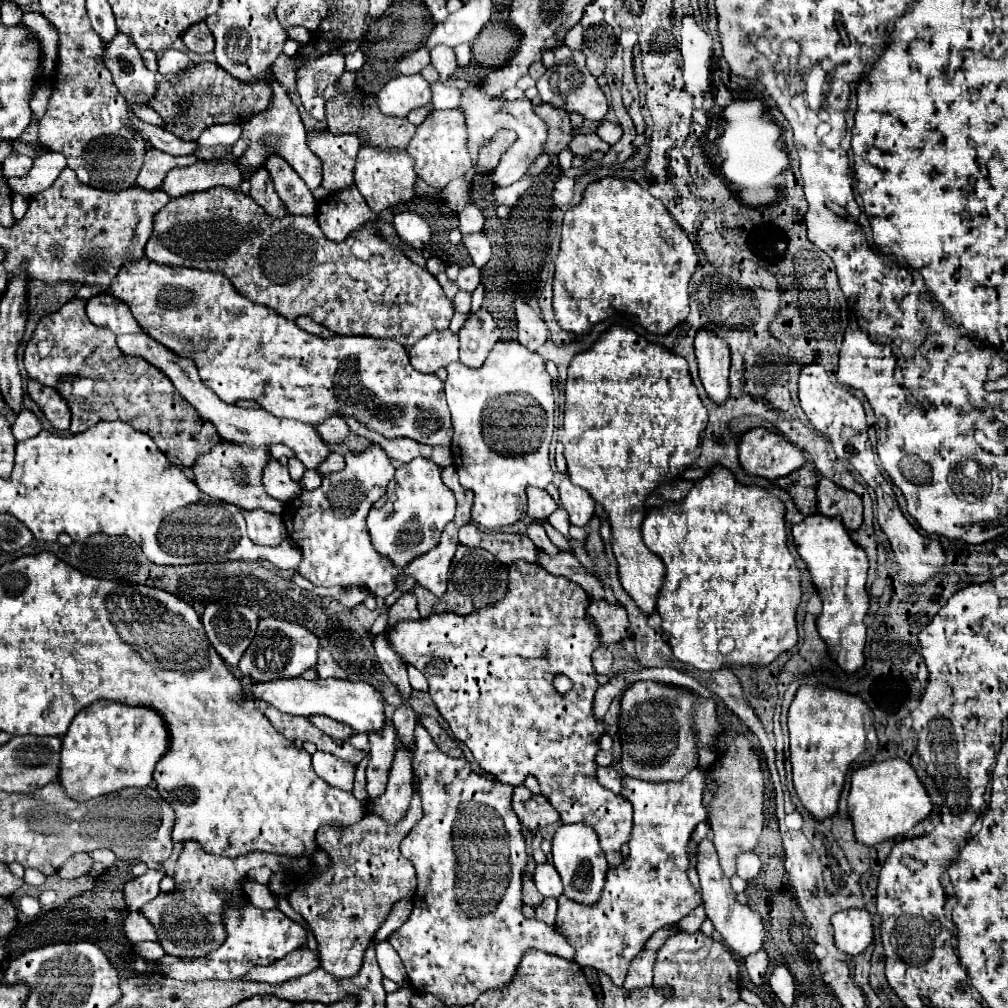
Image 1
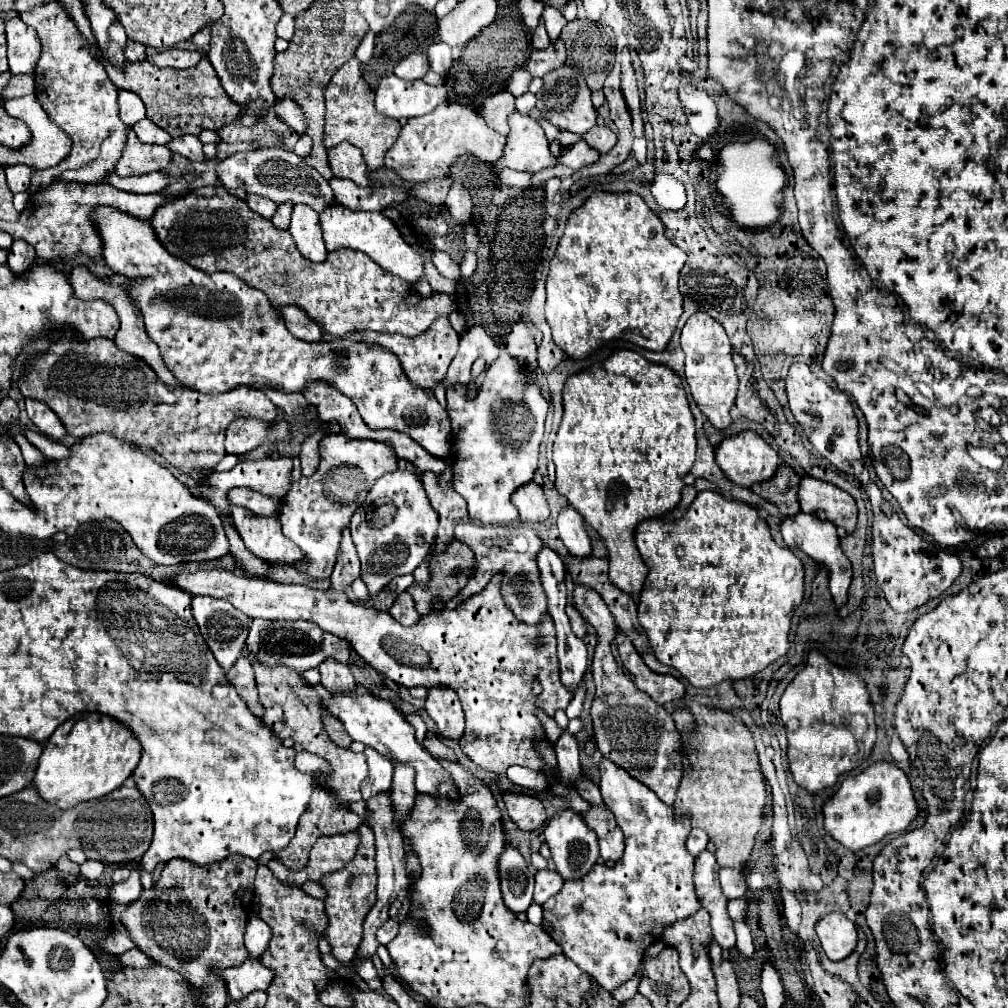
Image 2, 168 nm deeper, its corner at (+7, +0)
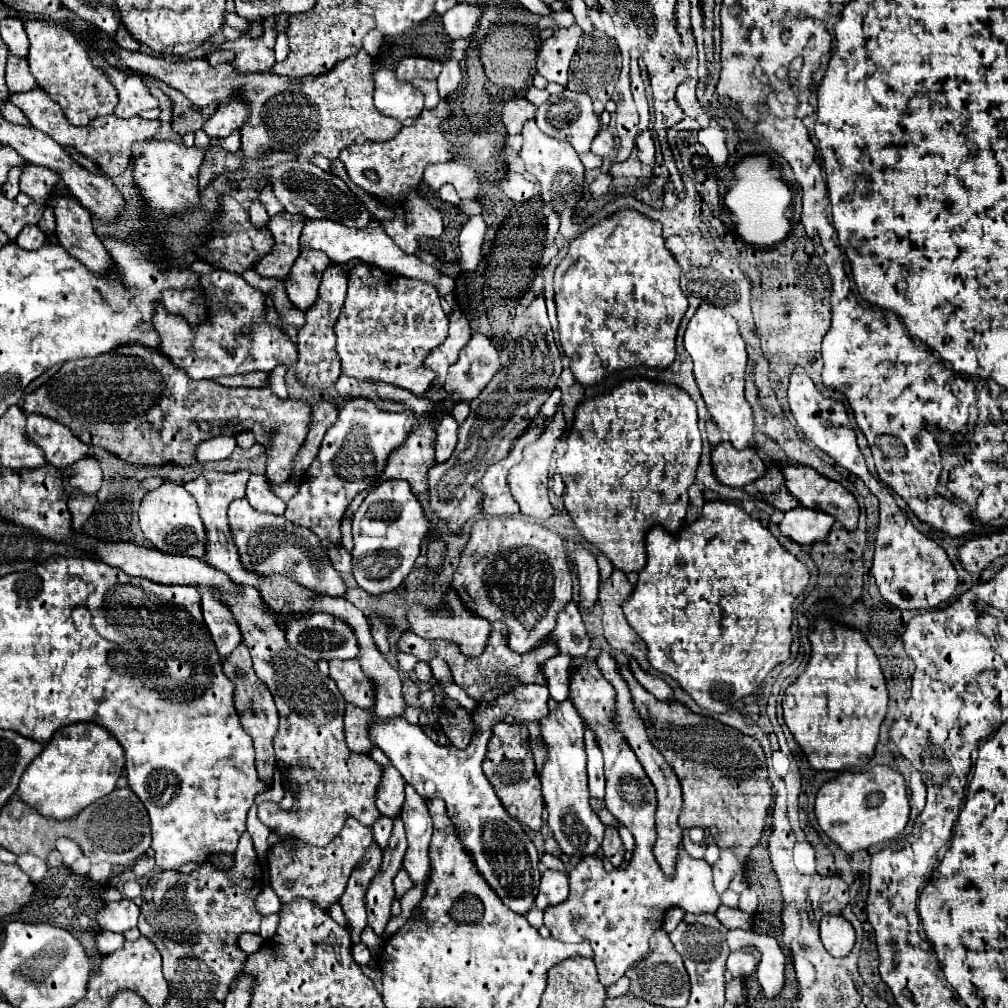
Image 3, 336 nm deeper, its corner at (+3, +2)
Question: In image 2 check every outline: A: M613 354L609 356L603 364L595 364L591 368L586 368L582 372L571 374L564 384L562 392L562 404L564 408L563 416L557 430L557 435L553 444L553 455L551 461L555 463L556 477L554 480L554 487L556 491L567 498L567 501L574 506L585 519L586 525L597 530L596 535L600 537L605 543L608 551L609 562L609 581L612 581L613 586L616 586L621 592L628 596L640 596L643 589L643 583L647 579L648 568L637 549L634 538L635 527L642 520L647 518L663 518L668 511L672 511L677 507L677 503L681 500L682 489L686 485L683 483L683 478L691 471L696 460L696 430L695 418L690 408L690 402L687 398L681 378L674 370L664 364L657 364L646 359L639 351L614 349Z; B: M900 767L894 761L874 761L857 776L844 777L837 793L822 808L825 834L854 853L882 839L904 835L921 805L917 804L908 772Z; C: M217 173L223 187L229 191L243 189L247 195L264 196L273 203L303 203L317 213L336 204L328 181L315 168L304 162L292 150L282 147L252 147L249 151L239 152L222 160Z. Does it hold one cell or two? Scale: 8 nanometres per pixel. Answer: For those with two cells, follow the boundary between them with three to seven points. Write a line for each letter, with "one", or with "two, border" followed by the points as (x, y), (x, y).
A: one
B: one
C: one

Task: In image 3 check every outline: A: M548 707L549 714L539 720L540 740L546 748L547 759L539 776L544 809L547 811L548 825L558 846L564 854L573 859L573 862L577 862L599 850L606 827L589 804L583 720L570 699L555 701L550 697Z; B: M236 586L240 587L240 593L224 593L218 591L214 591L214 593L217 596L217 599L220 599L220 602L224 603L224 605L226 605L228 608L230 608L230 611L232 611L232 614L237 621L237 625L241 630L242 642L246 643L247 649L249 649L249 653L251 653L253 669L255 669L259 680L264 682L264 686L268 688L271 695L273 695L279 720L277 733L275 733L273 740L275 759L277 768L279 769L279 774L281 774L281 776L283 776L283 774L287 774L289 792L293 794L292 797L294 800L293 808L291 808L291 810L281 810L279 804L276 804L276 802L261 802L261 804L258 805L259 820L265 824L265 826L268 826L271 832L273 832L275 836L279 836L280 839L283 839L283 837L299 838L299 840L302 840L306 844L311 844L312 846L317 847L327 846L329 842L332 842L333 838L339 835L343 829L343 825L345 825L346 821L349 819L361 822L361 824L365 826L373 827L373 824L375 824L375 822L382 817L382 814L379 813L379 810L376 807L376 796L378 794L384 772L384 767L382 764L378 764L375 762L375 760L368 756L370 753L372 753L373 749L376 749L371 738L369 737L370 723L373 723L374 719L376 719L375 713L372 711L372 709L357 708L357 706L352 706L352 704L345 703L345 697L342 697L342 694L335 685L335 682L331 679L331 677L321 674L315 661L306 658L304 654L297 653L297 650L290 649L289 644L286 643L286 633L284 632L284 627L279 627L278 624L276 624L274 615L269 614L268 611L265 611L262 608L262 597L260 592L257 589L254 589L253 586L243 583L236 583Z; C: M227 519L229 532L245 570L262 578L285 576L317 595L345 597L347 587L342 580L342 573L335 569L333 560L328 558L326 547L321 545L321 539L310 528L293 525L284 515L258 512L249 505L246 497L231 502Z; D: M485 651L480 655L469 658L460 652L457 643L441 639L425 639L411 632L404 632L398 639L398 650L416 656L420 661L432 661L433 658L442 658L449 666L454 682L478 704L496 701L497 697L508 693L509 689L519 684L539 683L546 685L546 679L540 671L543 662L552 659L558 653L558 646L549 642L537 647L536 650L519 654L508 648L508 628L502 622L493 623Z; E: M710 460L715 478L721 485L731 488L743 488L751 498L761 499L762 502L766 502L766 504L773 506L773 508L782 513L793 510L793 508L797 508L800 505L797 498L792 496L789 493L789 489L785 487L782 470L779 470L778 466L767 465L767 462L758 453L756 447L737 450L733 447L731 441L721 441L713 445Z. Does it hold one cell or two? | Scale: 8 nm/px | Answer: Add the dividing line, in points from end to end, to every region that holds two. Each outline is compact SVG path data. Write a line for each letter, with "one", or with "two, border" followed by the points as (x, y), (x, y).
A: one
B: two, border (346, 703), (343, 714), (345, 743), (354, 753), (364, 753), (367, 755)
C: one
D: one
E: two, border (768, 465), (761, 477), (750, 481), (744, 488)

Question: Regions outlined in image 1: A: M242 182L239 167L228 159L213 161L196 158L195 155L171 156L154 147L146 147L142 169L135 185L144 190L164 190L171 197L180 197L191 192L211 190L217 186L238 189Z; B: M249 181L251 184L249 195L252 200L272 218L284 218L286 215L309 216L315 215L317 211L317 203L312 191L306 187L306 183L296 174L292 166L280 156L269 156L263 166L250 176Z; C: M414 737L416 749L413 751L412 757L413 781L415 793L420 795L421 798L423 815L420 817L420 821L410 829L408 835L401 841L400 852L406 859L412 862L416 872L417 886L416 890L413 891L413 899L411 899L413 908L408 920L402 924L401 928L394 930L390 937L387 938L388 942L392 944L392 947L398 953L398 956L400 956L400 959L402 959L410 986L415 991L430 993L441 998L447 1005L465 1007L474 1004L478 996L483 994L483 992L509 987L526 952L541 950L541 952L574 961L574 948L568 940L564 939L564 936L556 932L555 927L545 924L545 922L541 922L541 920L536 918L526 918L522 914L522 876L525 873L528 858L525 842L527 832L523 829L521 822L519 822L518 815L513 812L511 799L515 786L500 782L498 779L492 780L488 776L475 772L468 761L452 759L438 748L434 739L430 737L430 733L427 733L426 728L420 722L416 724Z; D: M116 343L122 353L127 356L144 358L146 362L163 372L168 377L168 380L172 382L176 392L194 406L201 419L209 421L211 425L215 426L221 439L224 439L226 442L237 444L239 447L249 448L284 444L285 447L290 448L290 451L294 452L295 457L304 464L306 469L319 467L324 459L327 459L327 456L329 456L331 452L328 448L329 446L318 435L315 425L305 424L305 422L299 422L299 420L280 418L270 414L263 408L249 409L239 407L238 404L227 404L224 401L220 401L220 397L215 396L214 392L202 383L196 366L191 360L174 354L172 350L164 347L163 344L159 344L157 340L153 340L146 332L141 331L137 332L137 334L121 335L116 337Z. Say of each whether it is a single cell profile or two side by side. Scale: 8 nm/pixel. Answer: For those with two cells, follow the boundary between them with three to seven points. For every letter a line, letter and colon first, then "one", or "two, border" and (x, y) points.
A: two, border (199, 159), (194, 163), (170, 169), (159, 183), (160, 188)
B: two, border (263, 166), (271, 177), (274, 189), (283, 202), (287, 214)
C: one
D: one

